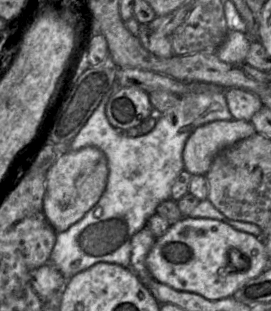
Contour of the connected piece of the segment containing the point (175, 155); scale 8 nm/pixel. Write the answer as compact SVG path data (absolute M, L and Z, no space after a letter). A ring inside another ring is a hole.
M109 91L101 100L86 124L69 143L70 150L79 150L93 146L104 152L108 164L107 184L99 201L66 231L56 235L56 242L51 251L50 262L65 277L70 279L77 273L86 270L99 262L108 262L131 268L131 238L146 226L148 219L156 213L157 206L171 199L171 190L175 179L184 169L183 149L189 136L200 126L213 121L230 121L233 116L228 109L224 92L195 92L179 96L179 103L158 115L158 120L147 134L129 137L124 131L114 128L106 116L106 105L111 97Z

